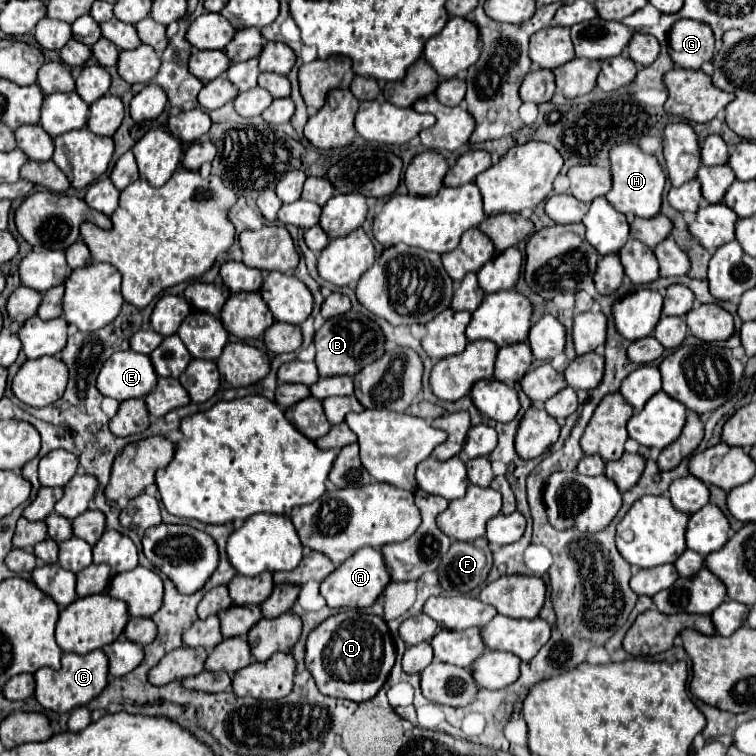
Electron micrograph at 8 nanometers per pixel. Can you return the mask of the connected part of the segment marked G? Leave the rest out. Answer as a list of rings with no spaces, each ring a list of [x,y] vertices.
[[[678,20],[670,30],[668,44],[676,66],[686,70],[700,70],[704,62],[712,62],[716,56],[712,28],[702,22]]]

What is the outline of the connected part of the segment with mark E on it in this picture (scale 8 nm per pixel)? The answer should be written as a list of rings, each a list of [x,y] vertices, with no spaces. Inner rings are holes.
[[[134,350],[114,352],[102,366],[98,374],[98,390],[104,396],[116,400],[144,398],[156,386],[158,376],[152,370],[150,356],[138,354]]]

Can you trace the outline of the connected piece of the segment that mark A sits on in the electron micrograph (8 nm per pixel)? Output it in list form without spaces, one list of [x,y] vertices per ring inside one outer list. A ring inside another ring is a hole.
[[[360,548],[320,584],[320,594],[326,598],[326,604],[332,608],[368,608],[378,600],[378,596],[384,594],[388,578],[390,574],[388,568],[384,566],[380,550]]]

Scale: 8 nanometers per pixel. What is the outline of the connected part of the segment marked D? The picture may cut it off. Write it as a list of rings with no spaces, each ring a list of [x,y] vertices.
[[[346,610],[326,618],[306,642],[306,668],[322,694],[354,702],[370,700],[384,686],[396,660],[396,646],[384,618],[360,610]]]

